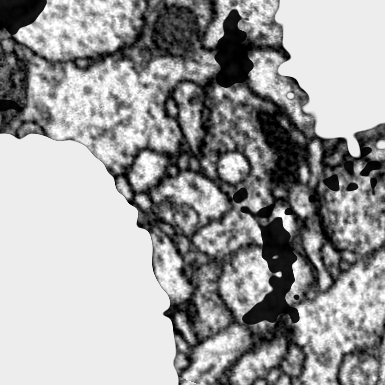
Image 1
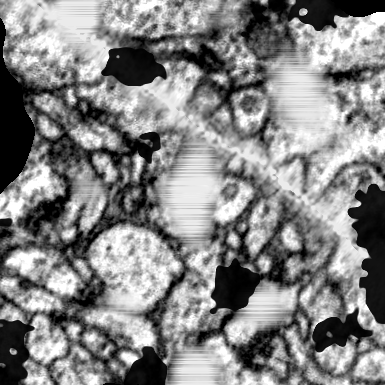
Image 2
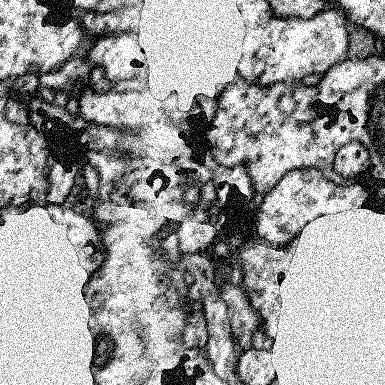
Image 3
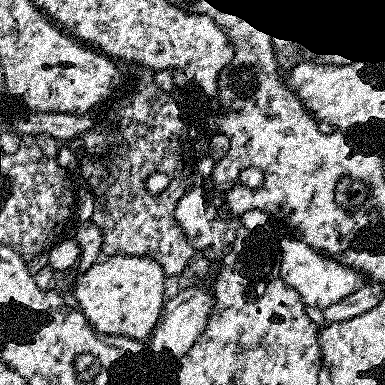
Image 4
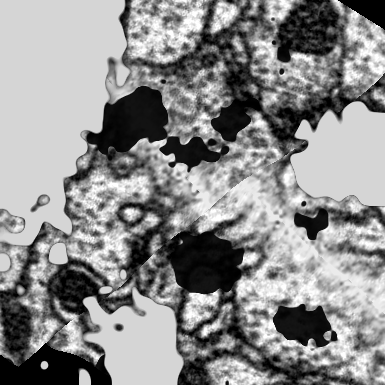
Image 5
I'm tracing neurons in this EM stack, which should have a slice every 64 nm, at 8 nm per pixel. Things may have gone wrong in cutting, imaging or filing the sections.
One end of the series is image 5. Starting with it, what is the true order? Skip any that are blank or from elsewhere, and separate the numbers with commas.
5, 4, 1, 2, 3

